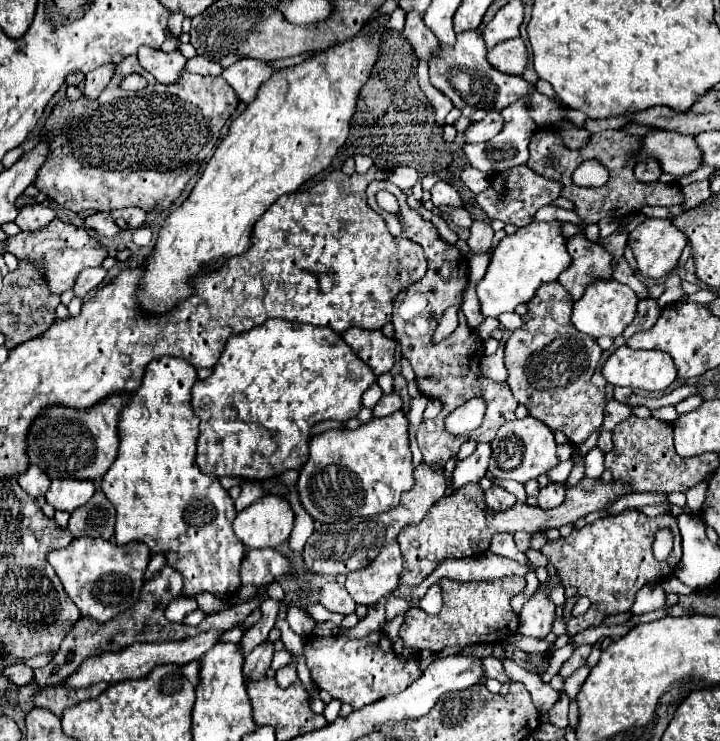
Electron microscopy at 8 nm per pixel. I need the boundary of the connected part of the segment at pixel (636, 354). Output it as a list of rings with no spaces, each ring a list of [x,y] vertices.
[[[619,346],[603,364],[601,374],[611,386],[661,392],[677,378],[673,358],[661,350],[633,350]]]

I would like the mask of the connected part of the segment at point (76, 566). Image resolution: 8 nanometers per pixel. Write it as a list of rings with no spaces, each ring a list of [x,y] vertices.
[[[75,538],[67,548],[51,550],[47,560],[61,578],[69,598],[79,606],[81,614],[107,622],[137,602],[151,560],[151,550],[141,542],[119,546],[103,538]]]

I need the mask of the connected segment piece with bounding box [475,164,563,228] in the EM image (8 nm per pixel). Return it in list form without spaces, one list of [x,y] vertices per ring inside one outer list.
[[[523,164],[523,166],[515,166],[515,168],[509,168],[501,174],[493,176],[489,188],[483,190],[481,194],[477,194],[475,200],[491,220],[501,220],[505,224],[515,224],[519,228],[519,226],[529,224],[539,208],[557,200],[559,192],[561,192],[561,186],[563,186],[561,182],[547,180],[547,178],[539,176],[537,172],[533,172],[531,168],[527,168]]]

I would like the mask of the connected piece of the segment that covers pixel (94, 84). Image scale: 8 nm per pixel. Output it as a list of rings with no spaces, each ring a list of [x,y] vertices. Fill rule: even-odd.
[[[105,64],[93,72],[89,72],[85,76],[85,90],[83,90],[83,96],[87,100],[97,100],[97,96],[103,92],[103,88],[109,84],[111,76],[113,76],[113,70],[115,66],[113,64]]]

